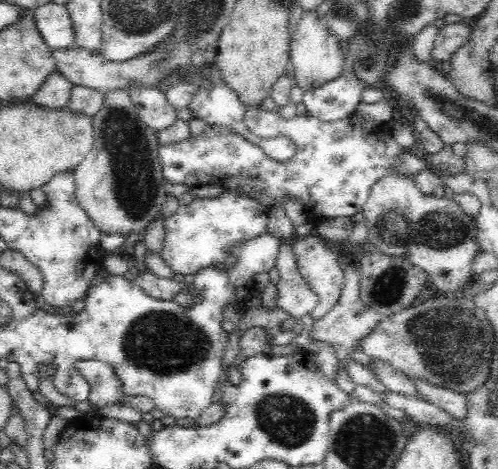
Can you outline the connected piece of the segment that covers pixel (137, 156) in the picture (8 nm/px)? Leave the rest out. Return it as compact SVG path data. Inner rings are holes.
M110 92L106 94L106 106L94 116L94 132L96 142L92 152L86 160L74 170L76 176L76 200L92 226L104 236L120 236L128 238L130 234L144 234L162 212L164 200L170 196L168 180L164 178L162 162L160 162L160 148L158 134L148 130L144 122L140 122L138 112L132 104L130 92Z

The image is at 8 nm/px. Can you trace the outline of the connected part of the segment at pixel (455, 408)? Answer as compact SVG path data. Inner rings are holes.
M412 378L412 384L414 384L416 394L422 400L426 400L426 402L430 402L434 406L440 406L452 418L462 420L466 416L466 396L464 394L460 394L456 390L442 388L438 384L430 384L424 378Z

